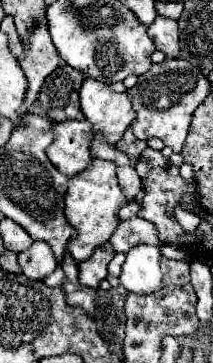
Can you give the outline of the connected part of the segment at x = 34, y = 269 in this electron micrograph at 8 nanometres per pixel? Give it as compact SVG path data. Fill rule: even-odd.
M34 242L30 246L30 250L26 250L18 256L18 264L22 266L24 276L30 280L44 280L58 266L58 262L56 262L50 246L46 246L46 242Z

